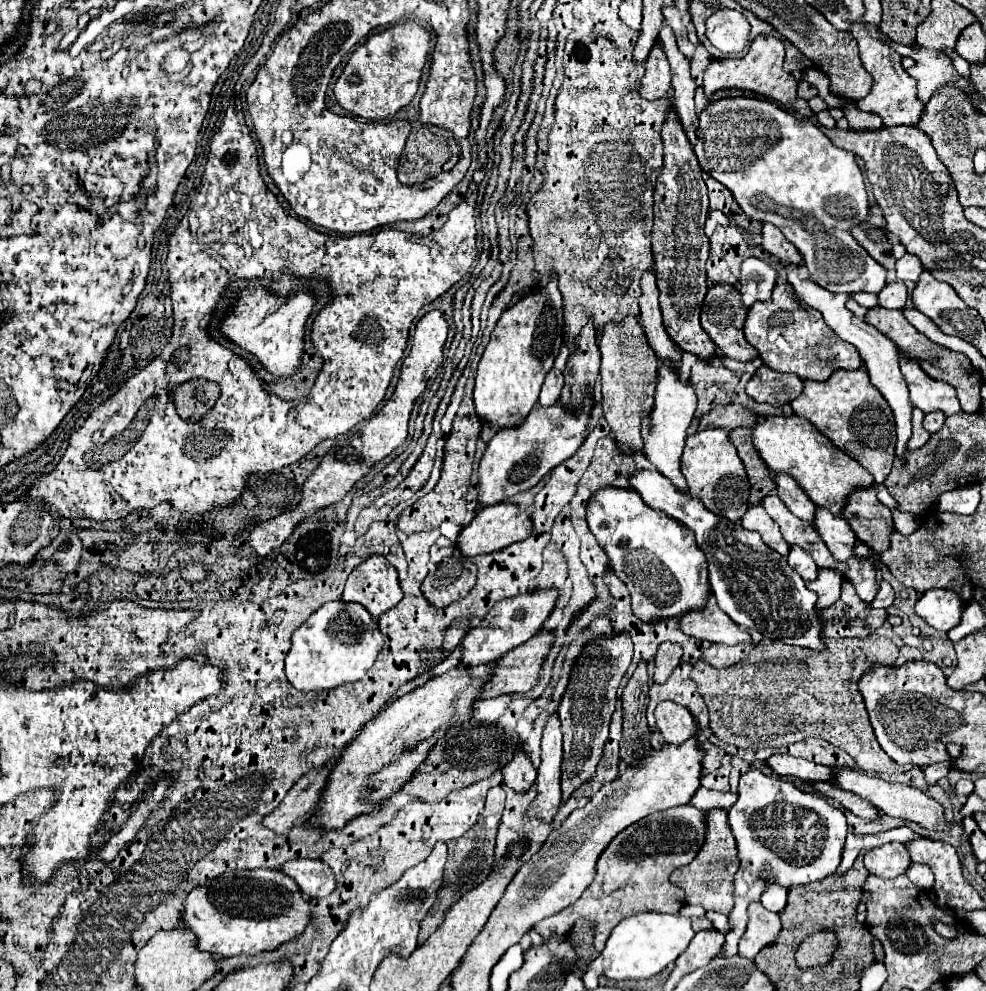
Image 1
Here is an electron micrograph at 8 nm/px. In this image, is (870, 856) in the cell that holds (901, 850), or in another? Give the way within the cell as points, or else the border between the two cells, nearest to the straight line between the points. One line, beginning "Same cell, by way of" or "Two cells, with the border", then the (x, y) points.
Same cell, by way of (885, 854)

